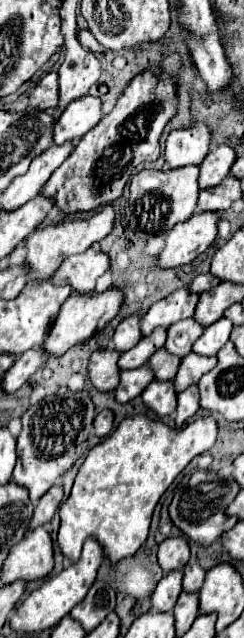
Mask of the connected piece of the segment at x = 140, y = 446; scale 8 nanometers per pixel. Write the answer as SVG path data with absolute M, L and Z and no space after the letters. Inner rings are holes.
M145 415L123 419L105 441L89 451L75 477L69 499L59 509L61 527L57 543L63 557L75 563L81 545L89 537L101 543L111 563L135 555L147 539L151 515L161 495L195 455L213 447L215 437L217 423L213 417L199 417L179 431Z

